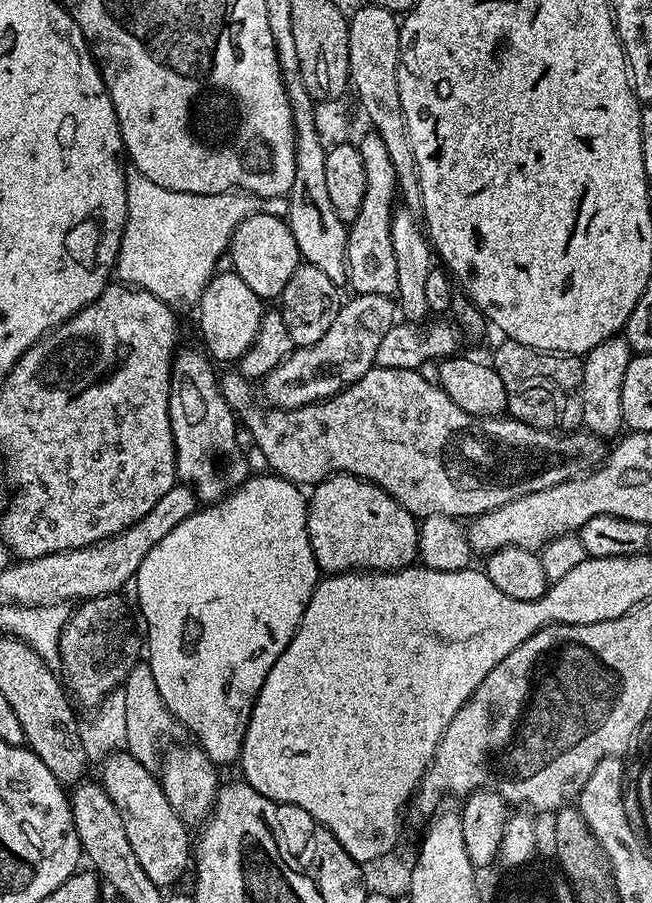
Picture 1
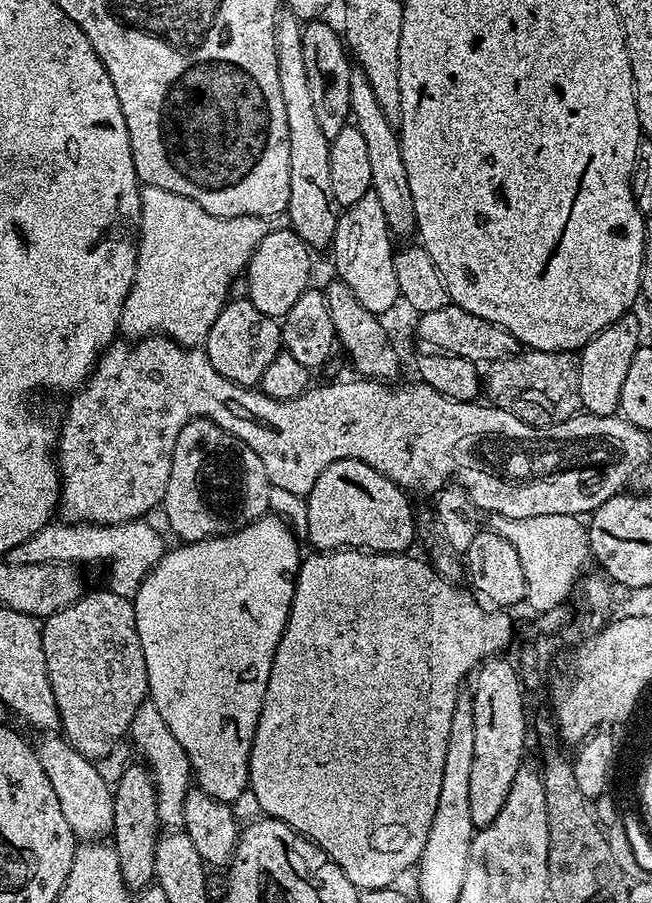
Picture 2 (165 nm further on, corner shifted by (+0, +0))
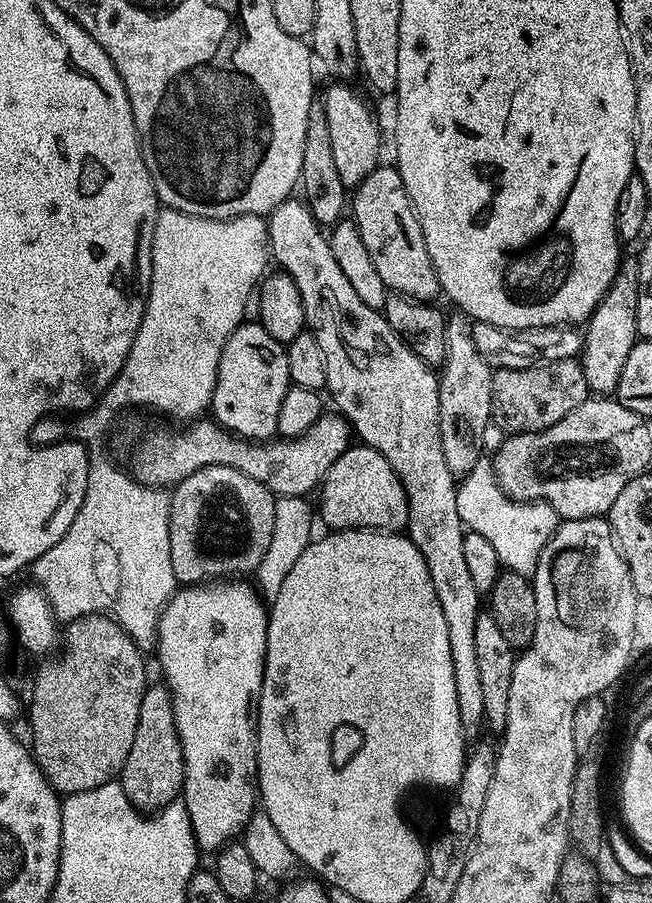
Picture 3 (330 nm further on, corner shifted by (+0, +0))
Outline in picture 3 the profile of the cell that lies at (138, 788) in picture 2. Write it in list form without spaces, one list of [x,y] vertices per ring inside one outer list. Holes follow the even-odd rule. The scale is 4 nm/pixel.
[[[149,685],[143,694],[138,729],[135,730],[134,743],[123,764],[118,784],[127,803],[144,814],[160,811],[183,791],[184,754],[174,720],[172,694],[165,685]]]

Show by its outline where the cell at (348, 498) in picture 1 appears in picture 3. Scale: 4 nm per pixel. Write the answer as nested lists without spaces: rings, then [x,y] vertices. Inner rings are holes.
[[[367,446],[348,447],[336,459],[334,466],[330,466],[330,470],[326,473],[322,483],[319,485],[319,492],[320,508],[318,504],[318,516],[319,519],[321,516],[329,524],[327,526],[329,529],[367,528],[369,530],[395,533],[407,529],[408,499],[406,498],[406,490],[402,486],[398,474],[394,474],[390,462],[386,462],[386,458],[382,458],[382,454],[378,454],[378,450]]]

